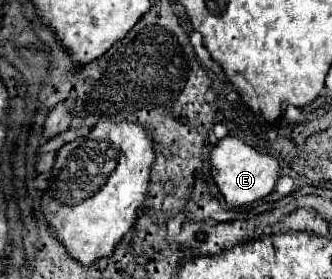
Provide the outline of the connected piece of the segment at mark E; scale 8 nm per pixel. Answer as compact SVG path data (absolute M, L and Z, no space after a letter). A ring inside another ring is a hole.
M236 136L222 138L216 144L216 148L212 150L210 160L212 160L212 166L216 168L214 180L220 188L220 192L224 194L226 202L232 206L250 204L250 202L256 202L256 200L268 196L280 178L280 162L274 156L260 154L256 148L248 146L246 142L242 142Z

